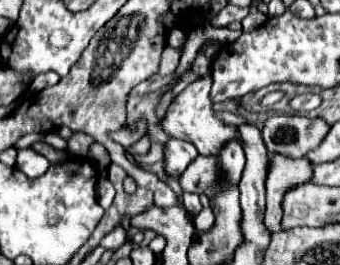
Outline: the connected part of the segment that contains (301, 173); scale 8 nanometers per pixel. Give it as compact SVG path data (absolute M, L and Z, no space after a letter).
M272 154L272 162L270 162L270 172L266 178L266 228L270 232L278 232L280 230L280 220L282 220L282 196L286 190L290 190L292 186L304 184L312 180L312 164L308 162L308 158L298 158L298 160L290 160L278 154Z

